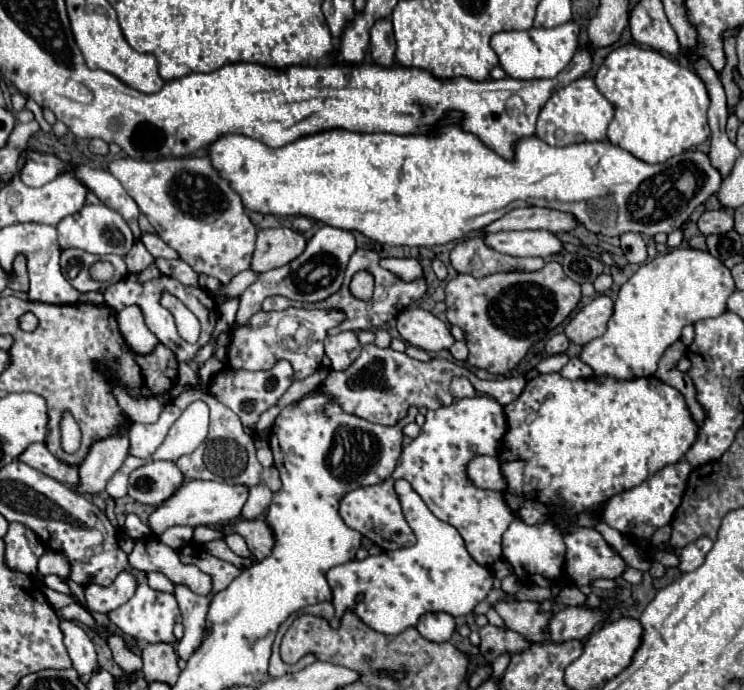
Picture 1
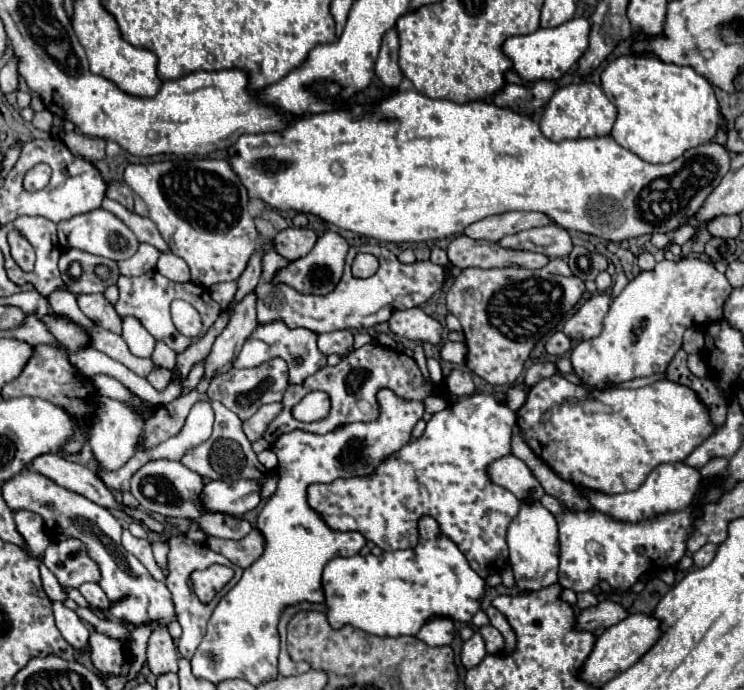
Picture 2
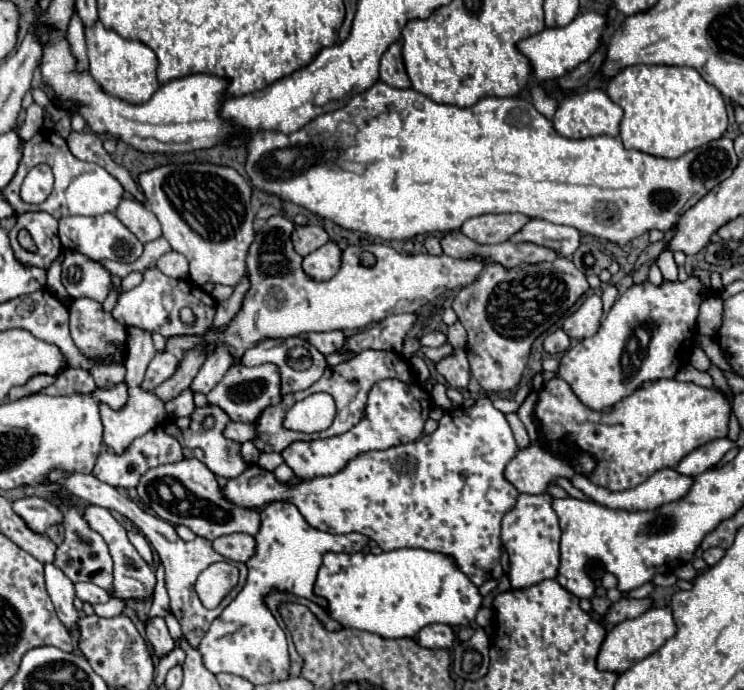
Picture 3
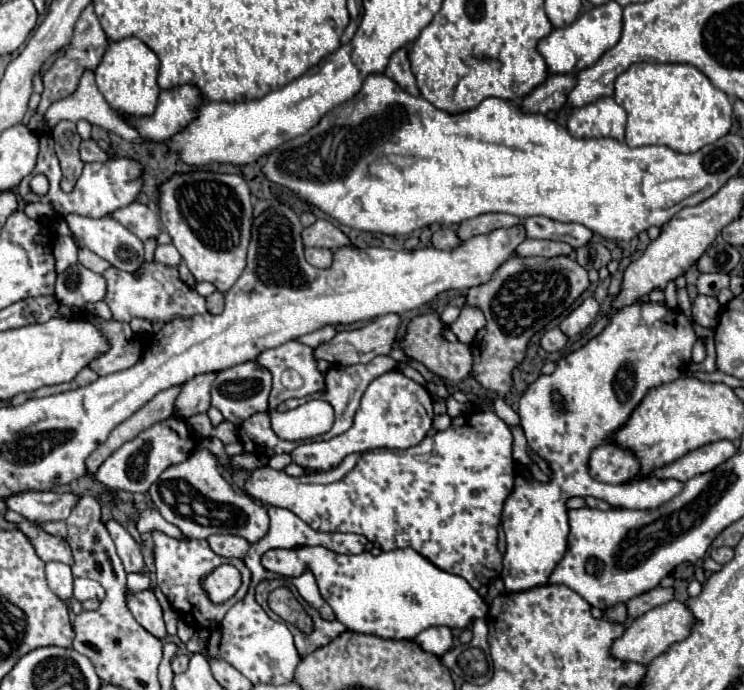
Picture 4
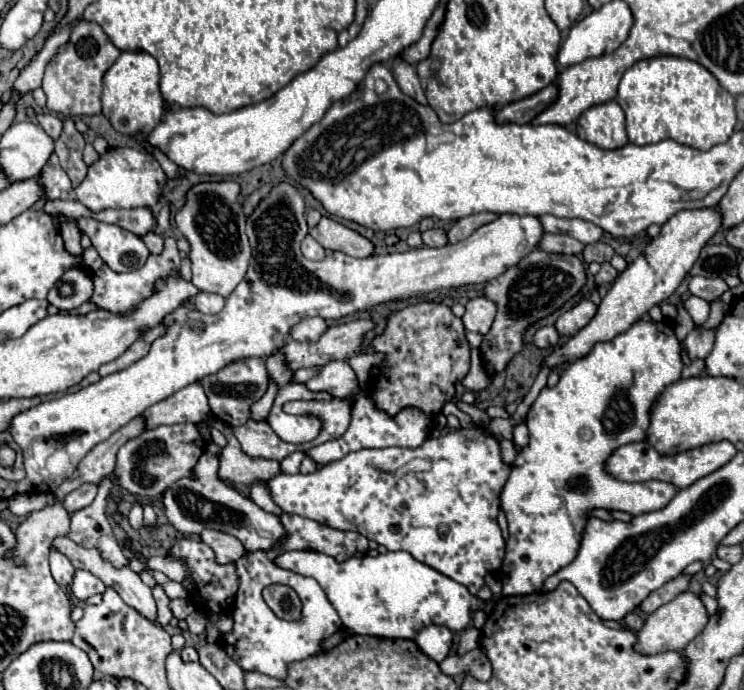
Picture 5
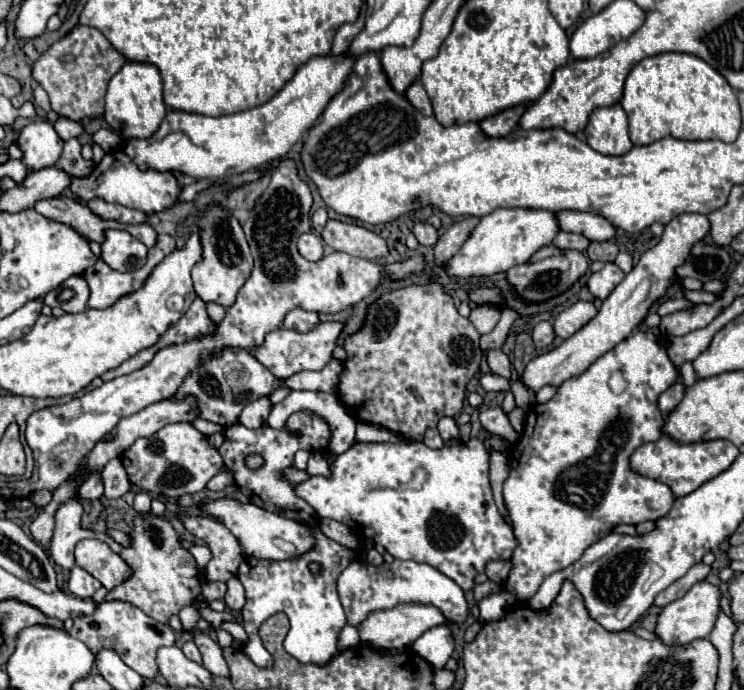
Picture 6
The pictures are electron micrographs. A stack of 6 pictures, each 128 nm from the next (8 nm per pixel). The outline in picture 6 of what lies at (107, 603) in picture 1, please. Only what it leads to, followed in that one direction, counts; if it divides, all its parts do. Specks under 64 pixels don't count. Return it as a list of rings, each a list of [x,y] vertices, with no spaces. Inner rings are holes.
[[[74,566],[70,570],[70,580],[68,580],[68,588],[74,596],[78,598],[90,598],[102,584],[92,576],[88,574],[86,570],[82,570],[80,566]]]

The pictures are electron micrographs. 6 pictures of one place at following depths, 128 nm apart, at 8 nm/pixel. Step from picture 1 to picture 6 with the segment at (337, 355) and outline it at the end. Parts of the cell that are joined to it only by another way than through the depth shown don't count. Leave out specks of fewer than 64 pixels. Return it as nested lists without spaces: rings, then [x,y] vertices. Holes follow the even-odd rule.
[[[294,308],[286,314],[284,318],[284,328],[294,328],[294,330],[300,330],[300,332],[308,332],[312,330],[316,324],[318,324],[318,314],[316,312],[308,312],[308,310],[302,310],[302,308]]]

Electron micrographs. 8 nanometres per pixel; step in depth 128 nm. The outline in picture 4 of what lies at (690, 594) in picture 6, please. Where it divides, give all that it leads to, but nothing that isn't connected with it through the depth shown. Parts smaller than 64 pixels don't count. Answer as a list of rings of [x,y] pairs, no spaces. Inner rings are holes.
[[[672,600],[668,604],[662,604],[658,608],[652,608],[650,612],[646,612],[644,616],[636,618],[624,632],[622,638],[616,640],[616,644],[612,646],[612,654],[620,660],[630,660],[630,662],[640,662],[640,664],[650,664],[654,658],[658,658],[660,654],[664,654],[672,644],[686,640],[692,634],[694,624],[698,624],[696,616],[692,614],[692,610],[680,602],[680,600]]]

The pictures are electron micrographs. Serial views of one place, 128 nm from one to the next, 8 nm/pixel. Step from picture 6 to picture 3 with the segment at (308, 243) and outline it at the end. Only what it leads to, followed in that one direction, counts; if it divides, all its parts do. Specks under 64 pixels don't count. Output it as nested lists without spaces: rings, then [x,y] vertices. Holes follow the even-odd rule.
[[[328,242],[304,258],[304,270],[314,280],[330,280],[340,268],[340,248]]]

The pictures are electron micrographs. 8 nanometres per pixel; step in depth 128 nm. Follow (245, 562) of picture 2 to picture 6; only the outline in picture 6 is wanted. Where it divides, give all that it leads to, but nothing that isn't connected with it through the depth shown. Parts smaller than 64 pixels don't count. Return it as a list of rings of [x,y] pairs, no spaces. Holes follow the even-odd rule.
[[[182,512],[178,514],[178,518],[190,534],[204,540],[212,550],[212,560],[206,566],[206,578],[212,582],[228,582],[230,578],[234,578],[238,574],[238,566],[246,556],[232,532],[214,518],[188,516]]]

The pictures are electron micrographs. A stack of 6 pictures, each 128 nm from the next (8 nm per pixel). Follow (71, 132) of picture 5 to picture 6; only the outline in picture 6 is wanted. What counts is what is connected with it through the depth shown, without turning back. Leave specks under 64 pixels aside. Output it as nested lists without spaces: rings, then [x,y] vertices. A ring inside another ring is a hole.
[[[76,138],[68,140],[64,144],[64,150],[62,150],[62,156],[58,160],[58,166],[66,172],[70,172],[72,176],[88,176],[94,168],[94,162],[92,160],[84,160],[82,154],[80,154],[80,142]]]

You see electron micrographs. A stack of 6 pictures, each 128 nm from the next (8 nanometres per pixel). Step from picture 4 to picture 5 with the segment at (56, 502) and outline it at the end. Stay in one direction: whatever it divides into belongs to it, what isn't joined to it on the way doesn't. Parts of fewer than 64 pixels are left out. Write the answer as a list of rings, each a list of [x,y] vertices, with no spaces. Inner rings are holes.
[[[82,484],[80,488],[76,488],[74,492],[70,492],[64,498],[66,510],[68,512],[76,512],[76,510],[82,510],[82,508],[90,506],[92,500],[96,498],[96,492],[98,492],[98,486],[96,484]],[[20,494],[8,500],[8,510],[16,516],[26,516],[46,504],[52,504],[52,494]]]

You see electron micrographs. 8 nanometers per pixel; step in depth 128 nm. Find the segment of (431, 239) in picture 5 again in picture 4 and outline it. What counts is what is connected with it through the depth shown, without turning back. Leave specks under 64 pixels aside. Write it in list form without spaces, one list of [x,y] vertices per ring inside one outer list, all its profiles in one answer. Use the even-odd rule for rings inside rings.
[[[440,228],[432,234],[432,246],[434,248],[440,248],[440,250],[448,250],[448,248],[454,248],[458,244],[458,236],[454,230],[450,228]]]

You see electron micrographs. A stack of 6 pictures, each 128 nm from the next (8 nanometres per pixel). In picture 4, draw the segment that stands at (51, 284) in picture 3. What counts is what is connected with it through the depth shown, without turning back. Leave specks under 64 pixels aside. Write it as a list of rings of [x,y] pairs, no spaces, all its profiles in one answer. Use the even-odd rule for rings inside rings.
[[[58,236],[54,242],[56,256],[56,272],[64,272],[70,264],[78,262],[78,246],[70,236]]]

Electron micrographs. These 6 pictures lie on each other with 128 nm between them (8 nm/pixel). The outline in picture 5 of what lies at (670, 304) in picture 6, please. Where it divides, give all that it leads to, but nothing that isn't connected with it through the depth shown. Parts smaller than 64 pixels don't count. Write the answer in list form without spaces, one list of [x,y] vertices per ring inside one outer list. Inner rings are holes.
[[[690,296],[690,298],[686,298],[682,304],[684,304],[684,308],[688,310],[688,314],[692,316],[692,320],[694,320],[696,326],[700,326],[700,324],[706,322],[708,312],[710,312],[710,304],[708,304],[706,300],[700,300],[698,296]]]

